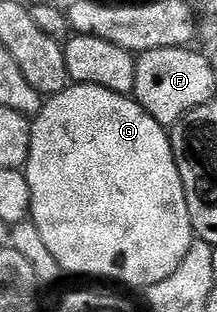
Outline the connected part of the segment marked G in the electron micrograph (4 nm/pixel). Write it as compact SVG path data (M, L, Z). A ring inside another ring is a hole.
M71 84L64 92L49 98L42 106L42 112L33 118L30 130L30 154L24 166L28 179L28 187L32 191L32 207L30 216L36 227L40 227L40 235L56 255L56 263L67 274L83 273L86 277L107 277L110 281L119 281L122 285L142 285L149 287L168 279L176 267L180 267L184 255L188 255L188 247L195 241L192 219L188 215L188 199L184 195L184 183L180 179L180 171L176 167L176 159L172 155L172 143L167 126L162 125L133 96L108 91L95 85Z

